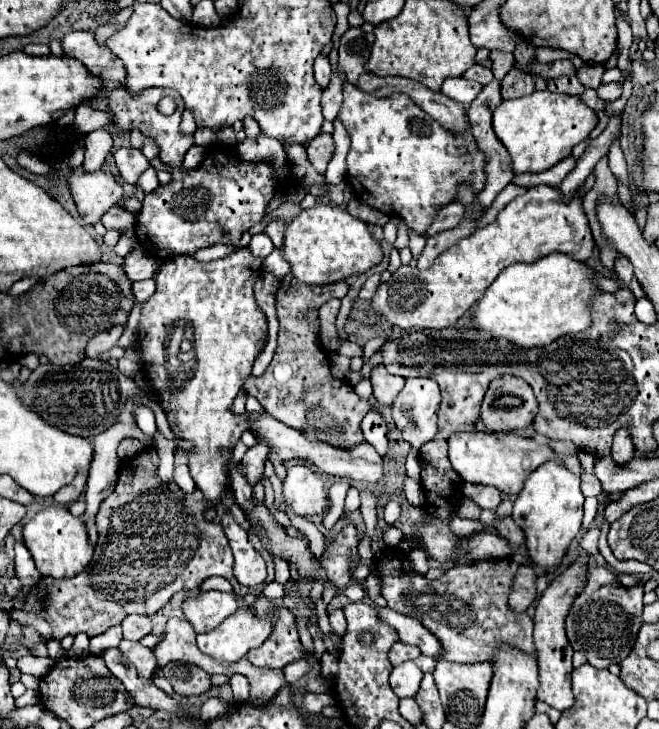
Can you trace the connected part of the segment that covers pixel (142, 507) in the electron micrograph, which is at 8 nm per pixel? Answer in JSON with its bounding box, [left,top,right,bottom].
[39,446,273,640]

